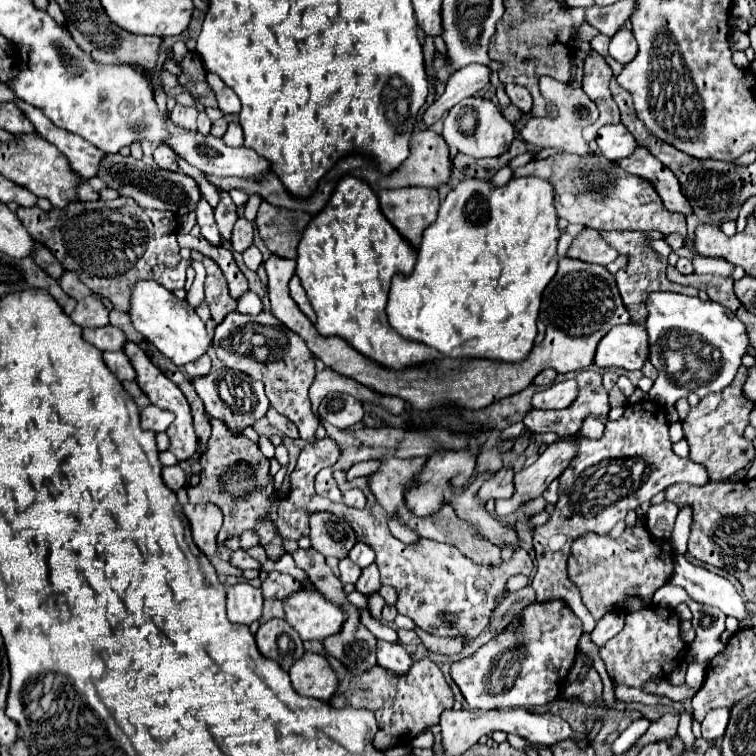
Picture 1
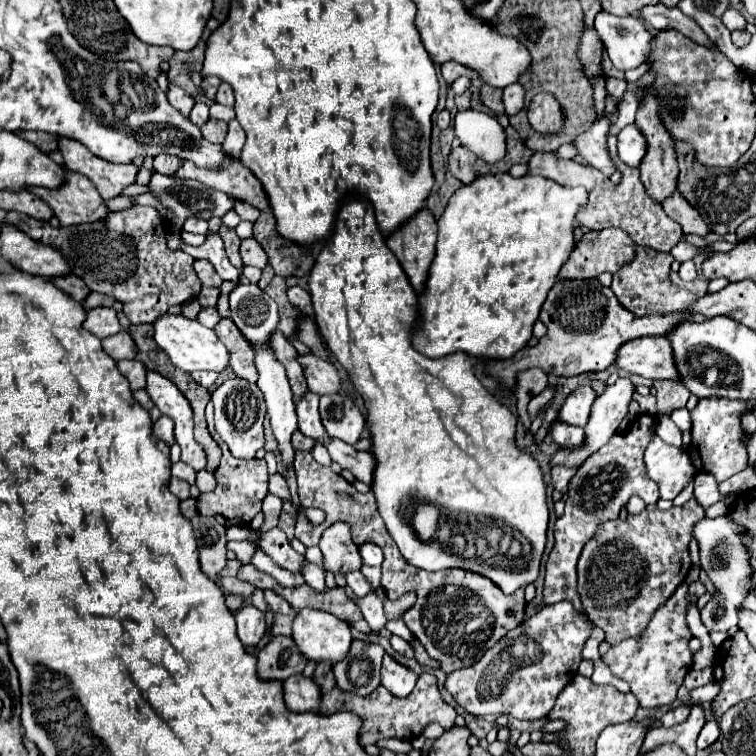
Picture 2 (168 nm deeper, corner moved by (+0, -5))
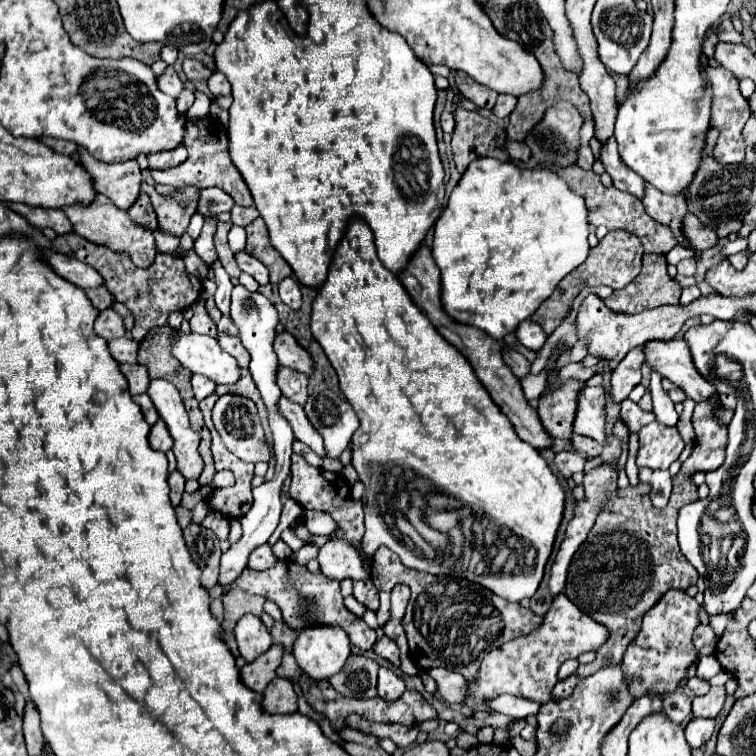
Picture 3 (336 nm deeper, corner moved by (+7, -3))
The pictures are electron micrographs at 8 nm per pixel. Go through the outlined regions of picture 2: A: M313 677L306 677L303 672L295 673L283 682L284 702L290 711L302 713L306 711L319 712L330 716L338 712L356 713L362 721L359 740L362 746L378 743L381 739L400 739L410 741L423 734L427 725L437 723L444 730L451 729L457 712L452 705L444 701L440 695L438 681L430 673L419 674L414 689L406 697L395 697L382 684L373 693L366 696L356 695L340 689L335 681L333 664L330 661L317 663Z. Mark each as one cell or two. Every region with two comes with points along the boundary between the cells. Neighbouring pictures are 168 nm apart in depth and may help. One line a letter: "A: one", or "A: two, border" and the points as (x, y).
A: two, border (313, 677), (312, 679), (318, 686), (321, 696), (318, 702), (319, 711)

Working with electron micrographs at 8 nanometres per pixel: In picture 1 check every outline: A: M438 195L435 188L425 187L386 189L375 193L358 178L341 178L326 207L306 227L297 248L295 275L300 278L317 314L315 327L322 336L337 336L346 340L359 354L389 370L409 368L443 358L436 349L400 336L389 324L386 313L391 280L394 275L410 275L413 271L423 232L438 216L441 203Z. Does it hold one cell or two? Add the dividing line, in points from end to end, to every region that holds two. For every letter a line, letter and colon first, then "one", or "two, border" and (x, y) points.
A: two, border (377, 193), (376, 197), (381, 214), (416, 249)

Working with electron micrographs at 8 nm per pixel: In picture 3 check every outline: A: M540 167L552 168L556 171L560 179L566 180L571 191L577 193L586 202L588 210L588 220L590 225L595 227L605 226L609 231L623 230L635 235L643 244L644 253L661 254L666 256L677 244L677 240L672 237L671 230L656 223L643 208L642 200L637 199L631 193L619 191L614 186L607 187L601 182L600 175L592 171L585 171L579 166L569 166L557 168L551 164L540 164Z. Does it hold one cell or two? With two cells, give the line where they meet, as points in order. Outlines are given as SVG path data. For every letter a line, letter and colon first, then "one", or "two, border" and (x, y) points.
A: one

